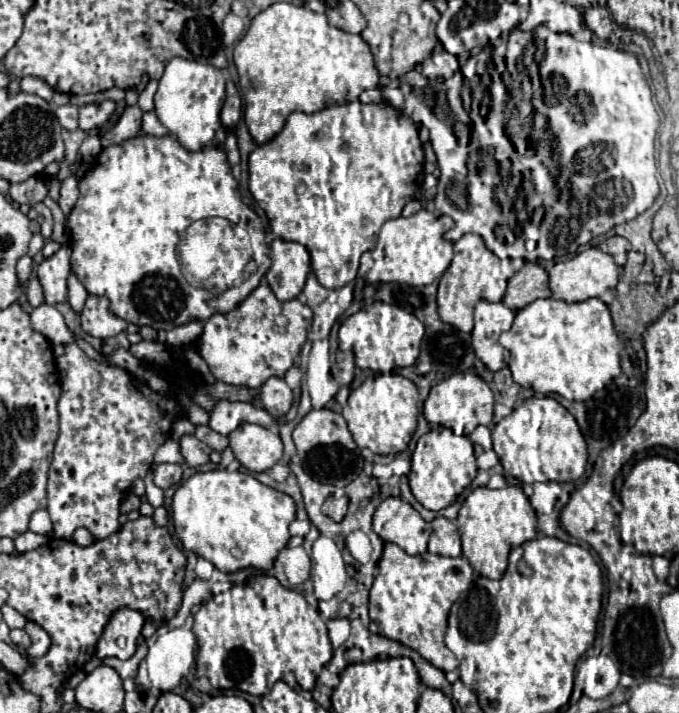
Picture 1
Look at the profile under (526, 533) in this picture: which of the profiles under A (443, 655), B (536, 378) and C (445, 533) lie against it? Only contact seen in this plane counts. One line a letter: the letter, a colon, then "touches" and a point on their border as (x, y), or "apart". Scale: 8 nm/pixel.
A: touches (470, 563)
B: apart
C: touches (460, 537)

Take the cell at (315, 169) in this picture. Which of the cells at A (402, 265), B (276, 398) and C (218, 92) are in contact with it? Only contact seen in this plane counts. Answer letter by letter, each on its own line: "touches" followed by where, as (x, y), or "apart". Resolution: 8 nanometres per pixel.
A: touches (375, 242)
B: apart
C: apart

